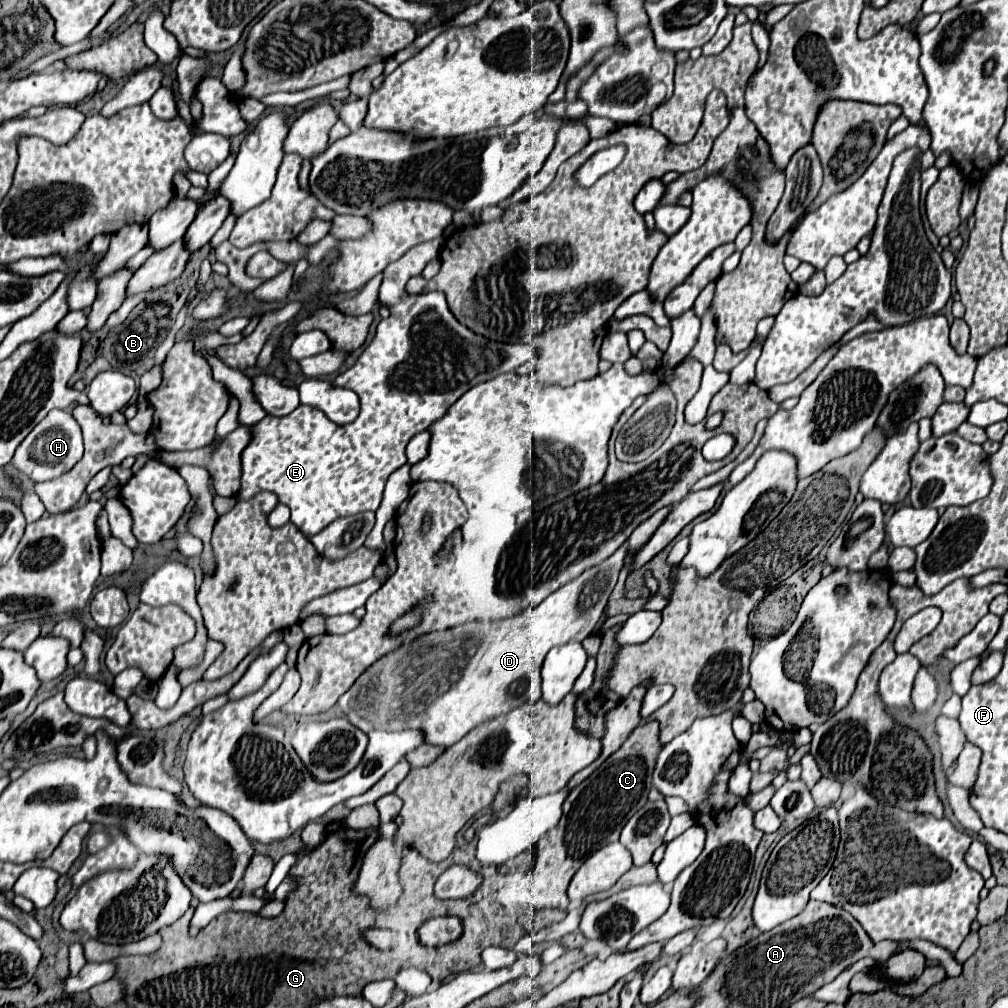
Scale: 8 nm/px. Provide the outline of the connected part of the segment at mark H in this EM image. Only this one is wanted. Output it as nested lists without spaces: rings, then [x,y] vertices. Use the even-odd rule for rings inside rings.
[[[53,410],[19,444],[11,460],[11,466],[25,472],[33,482],[43,482],[43,480],[59,478],[61,474],[71,470],[81,460],[81,456],[83,456],[83,438],[77,420],[71,416],[71,412]]]

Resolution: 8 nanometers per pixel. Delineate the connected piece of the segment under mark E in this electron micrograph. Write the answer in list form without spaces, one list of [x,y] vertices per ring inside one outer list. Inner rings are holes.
[[[441,236],[431,242],[419,244],[411,248],[403,258],[389,264],[383,272],[379,300],[391,302],[391,306],[393,302],[399,304],[391,308],[391,316],[387,320],[379,322],[375,338],[363,350],[355,366],[339,374],[333,382],[333,386],[349,388],[359,396],[361,412],[355,422],[339,426],[315,406],[302,404],[289,416],[265,416],[259,424],[253,426],[253,440],[243,450],[243,476],[241,490],[237,494],[239,500],[247,500],[249,496],[255,496],[263,490],[277,494],[279,502],[289,506],[291,522],[307,538],[315,536],[337,518],[359,514],[365,510],[377,512],[383,498],[385,482],[389,474],[393,474],[393,470],[401,468],[407,462],[405,446],[415,434],[427,430],[435,420],[443,418],[449,406],[455,404],[459,396],[463,396],[469,388],[487,382],[503,372],[511,372],[533,358],[535,350],[531,344],[501,344],[473,334],[451,314],[447,300],[441,292],[427,292],[419,296],[405,294],[405,282],[420,275],[429,260],[440,256],[445,241],[444,236]],[[487,352],[493,354],[493,360],[487,360]]]

